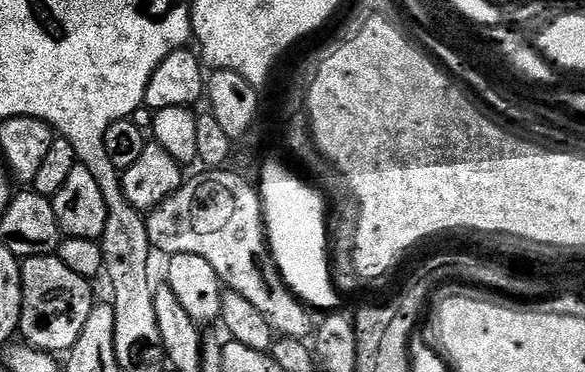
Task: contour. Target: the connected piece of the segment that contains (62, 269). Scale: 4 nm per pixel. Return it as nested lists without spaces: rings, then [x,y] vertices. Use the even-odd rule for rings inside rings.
[[[58,255],[50,257],[28,257],[22,262],[23,310],[19,316],[18,332],[23,333],[26,344],[44,349],[46,353],[66,354],[77,343],[81,327],[89,320],[89,311],[97,304],[91,294],[92,282],[86,277],[69,271]]]

